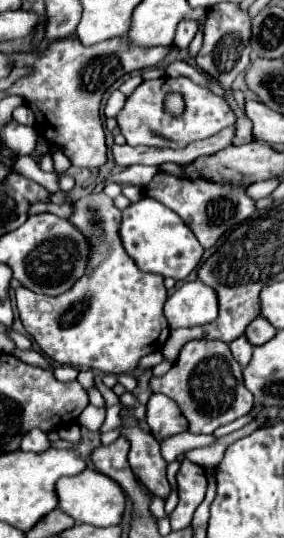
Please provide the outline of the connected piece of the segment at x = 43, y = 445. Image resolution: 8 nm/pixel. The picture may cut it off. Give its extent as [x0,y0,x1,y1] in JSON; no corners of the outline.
[20,429,52,453]

